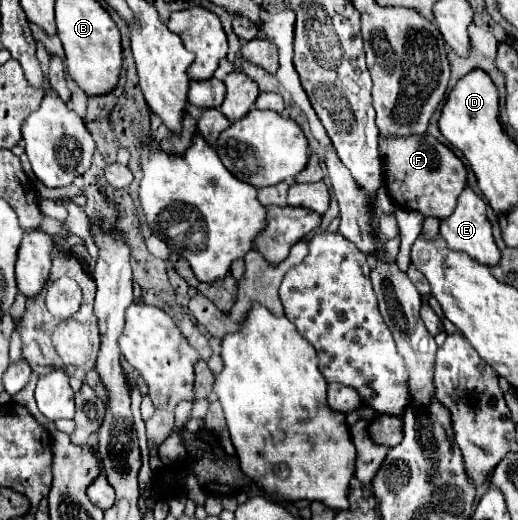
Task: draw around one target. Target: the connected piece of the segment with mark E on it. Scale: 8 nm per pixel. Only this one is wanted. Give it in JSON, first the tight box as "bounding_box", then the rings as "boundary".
{"bounding_box":[440,187,500,267],"boundary":[[[466,187],[462,191],[462,195],[458,197],[458,205],[456,205],[454,213],[448,219],[440,221],[440,235],[448,243],[448,249],[466,251],[470,255],[470,259],[480,265],[496,267],[500,263],[500,249],[496,247],[496,243],[492,239],[492,225],[486,217],[486,203],[470,187]]]}

